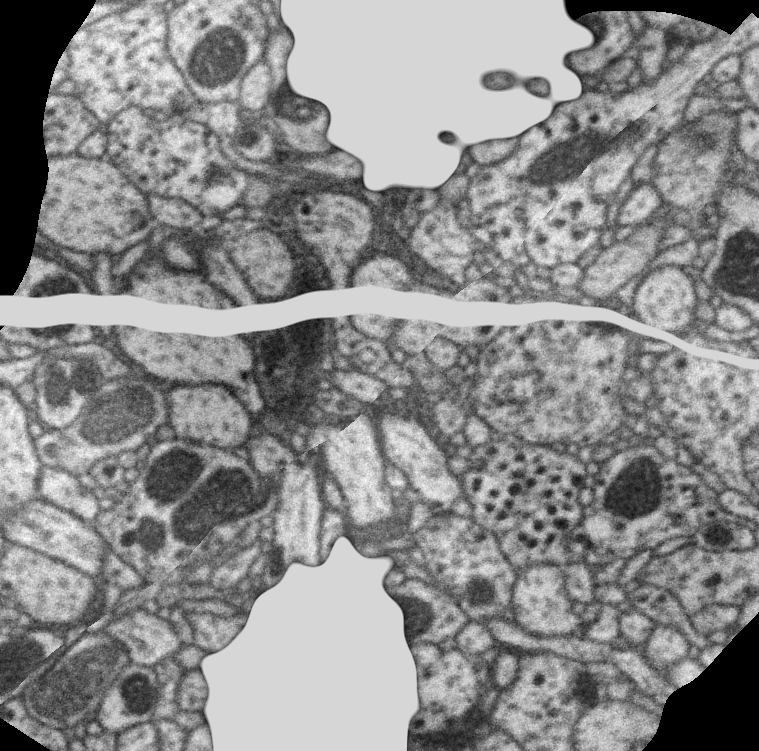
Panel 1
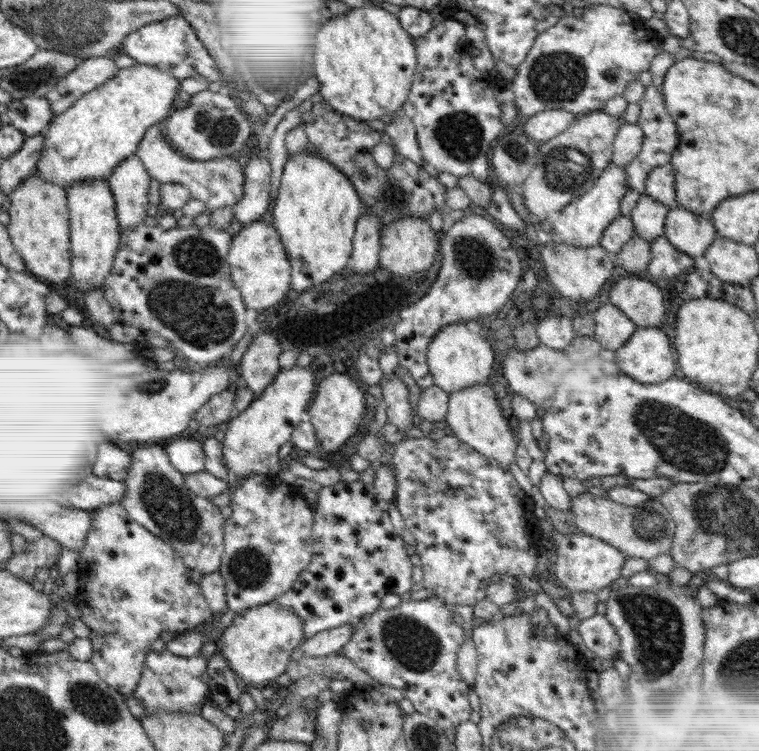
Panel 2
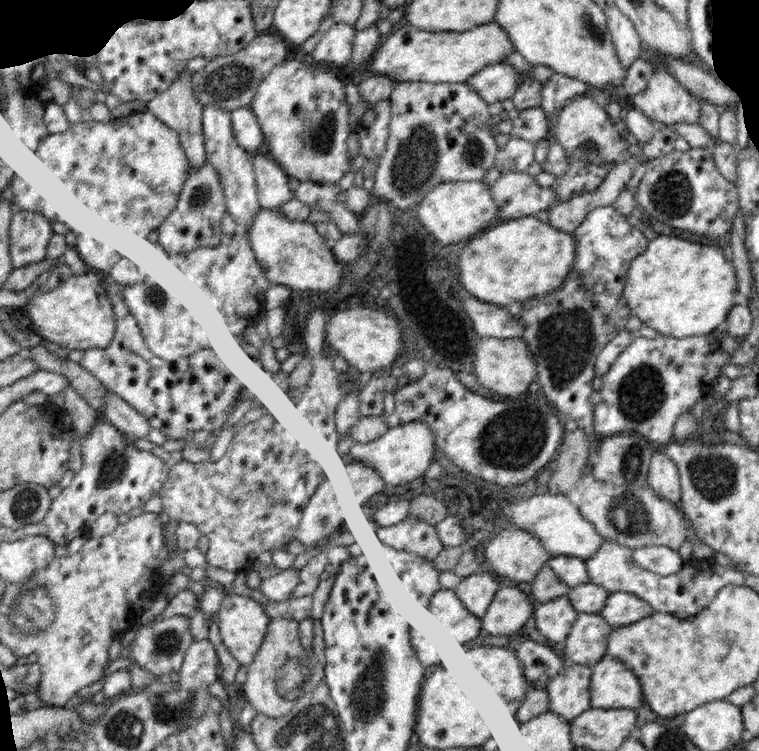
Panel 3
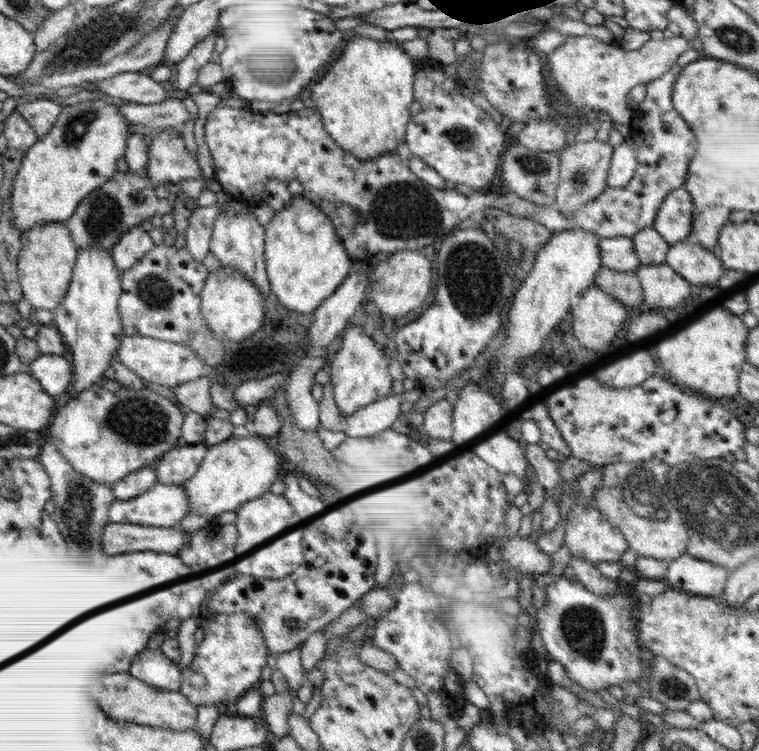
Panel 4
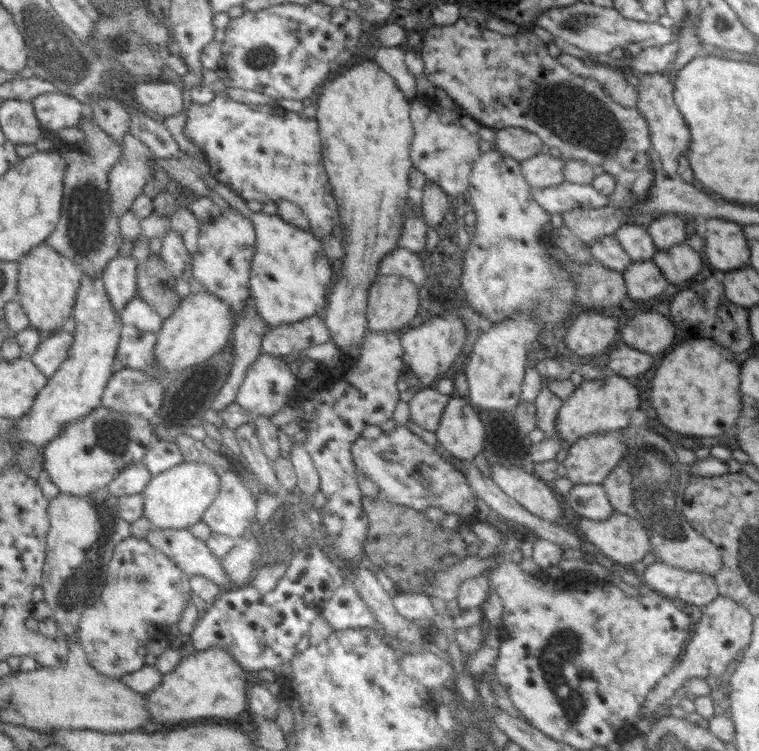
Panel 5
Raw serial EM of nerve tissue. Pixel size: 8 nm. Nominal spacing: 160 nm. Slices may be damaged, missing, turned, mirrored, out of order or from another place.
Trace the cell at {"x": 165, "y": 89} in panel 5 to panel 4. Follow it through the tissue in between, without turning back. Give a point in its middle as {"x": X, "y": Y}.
{"x": 135, "y": 87}

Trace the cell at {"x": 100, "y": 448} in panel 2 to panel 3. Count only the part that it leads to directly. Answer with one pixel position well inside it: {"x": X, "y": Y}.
{"x": 248, "y": 135}

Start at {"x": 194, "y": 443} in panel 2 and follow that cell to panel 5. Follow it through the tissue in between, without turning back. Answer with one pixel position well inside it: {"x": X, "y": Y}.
{"x": 164, "y": 456}

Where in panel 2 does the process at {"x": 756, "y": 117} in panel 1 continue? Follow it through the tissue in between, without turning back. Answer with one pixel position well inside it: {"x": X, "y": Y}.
{"x": 748, "y": 573}

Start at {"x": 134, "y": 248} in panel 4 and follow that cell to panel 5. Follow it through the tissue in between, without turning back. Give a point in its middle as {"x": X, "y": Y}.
{"x": 120, "y": 278}

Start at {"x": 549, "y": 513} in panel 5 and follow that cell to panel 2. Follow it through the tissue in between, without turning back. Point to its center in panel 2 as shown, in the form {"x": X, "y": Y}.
{"x": 474, "y": 415}

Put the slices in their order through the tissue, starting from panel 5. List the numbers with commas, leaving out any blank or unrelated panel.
5, 4, 3, 2, 1

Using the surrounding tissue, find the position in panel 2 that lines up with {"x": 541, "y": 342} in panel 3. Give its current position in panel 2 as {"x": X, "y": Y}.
{"x": 388, "y": 223}

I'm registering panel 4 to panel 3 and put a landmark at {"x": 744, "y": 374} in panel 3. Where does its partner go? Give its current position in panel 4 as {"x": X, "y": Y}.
{"x": 464, "y": 34}

